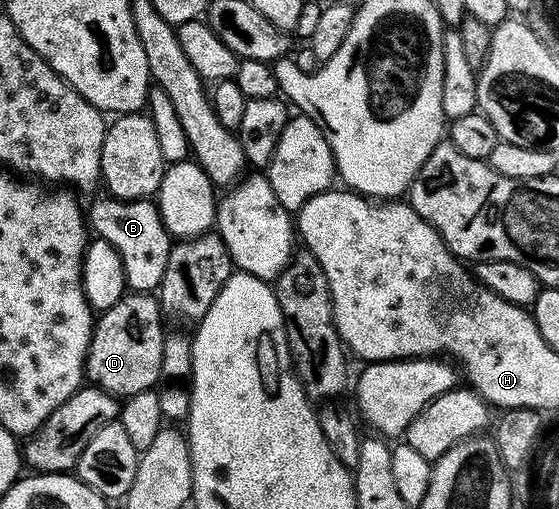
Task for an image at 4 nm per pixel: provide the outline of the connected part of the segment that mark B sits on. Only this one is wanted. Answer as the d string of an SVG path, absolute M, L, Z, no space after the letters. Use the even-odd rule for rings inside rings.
M103 195L89 208L86 213L90 229L99 240L110 243L118 251L124 268L124 284L134 293L152 293L159 290L162 275L166 271L166 259L170 259L174 241L164 226L164 218L160 216L160 207L155 200L119 201L117 197Z

